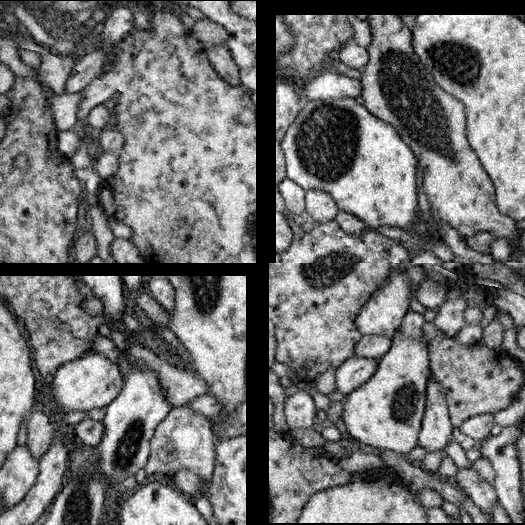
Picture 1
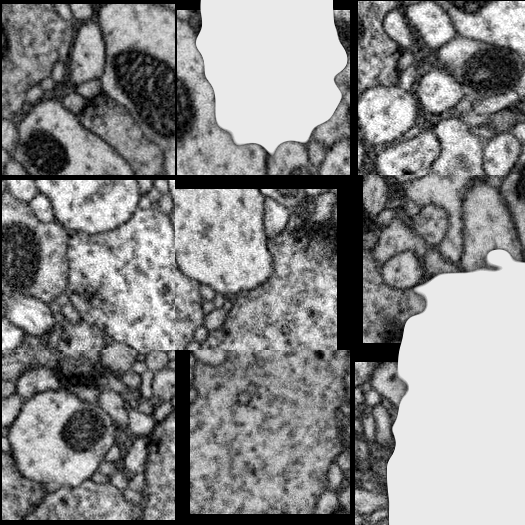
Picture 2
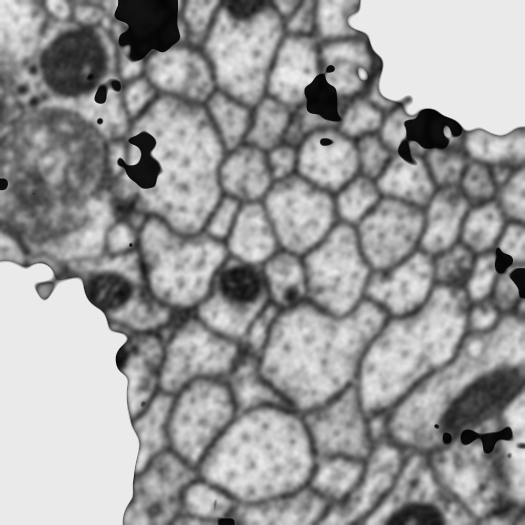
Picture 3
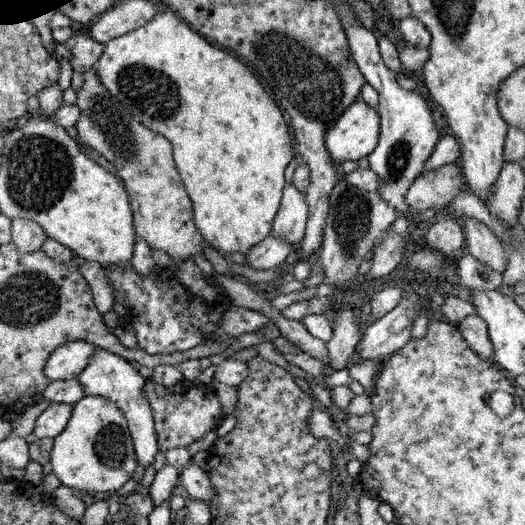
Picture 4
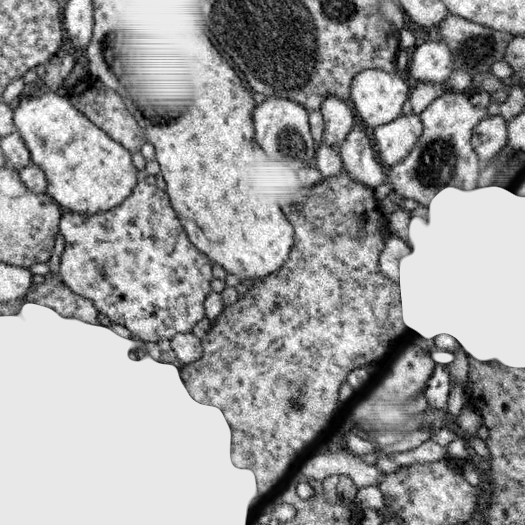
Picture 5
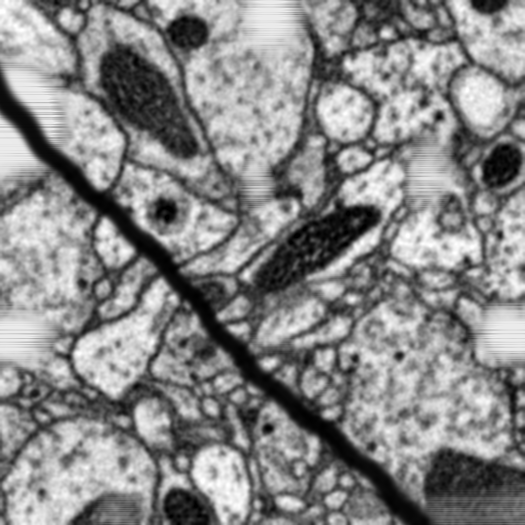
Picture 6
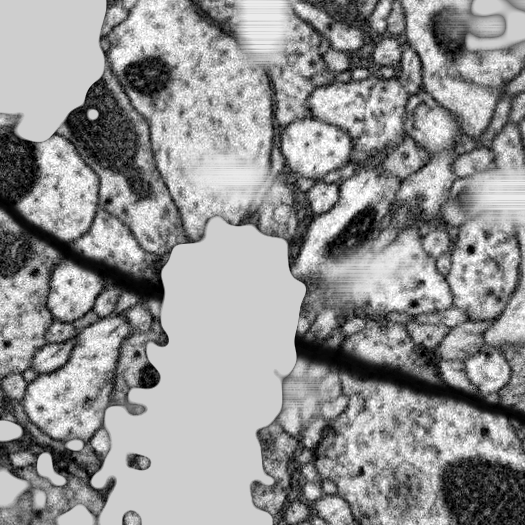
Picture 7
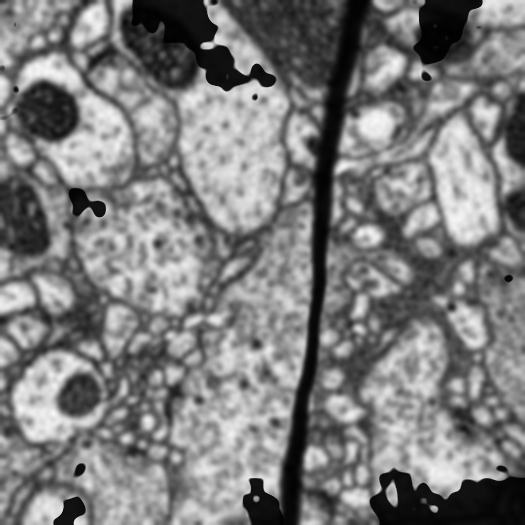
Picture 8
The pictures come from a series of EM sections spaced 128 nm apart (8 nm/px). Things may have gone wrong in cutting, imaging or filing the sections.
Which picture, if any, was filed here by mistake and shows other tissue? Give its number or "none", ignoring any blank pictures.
3

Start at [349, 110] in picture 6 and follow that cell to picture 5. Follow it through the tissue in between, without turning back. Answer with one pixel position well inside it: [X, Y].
[377, 97]

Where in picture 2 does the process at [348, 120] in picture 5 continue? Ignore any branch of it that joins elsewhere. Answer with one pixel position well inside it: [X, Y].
[340, 164]

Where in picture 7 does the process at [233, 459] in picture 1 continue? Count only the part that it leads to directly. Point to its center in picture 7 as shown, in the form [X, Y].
[485, 270]

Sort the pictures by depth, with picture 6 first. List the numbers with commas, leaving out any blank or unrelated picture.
6, 7, 1, 4, 8, 2, 5

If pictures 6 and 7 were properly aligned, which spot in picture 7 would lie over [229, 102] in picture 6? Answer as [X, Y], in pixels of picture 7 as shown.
[190, 145]

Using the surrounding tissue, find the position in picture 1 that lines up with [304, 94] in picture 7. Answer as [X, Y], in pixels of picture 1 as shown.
[58, 337]

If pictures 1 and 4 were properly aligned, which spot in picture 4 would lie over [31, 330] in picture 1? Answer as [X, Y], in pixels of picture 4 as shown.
[285, 86]

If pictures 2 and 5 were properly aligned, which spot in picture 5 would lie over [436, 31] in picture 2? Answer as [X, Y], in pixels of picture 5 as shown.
[419, 11]

